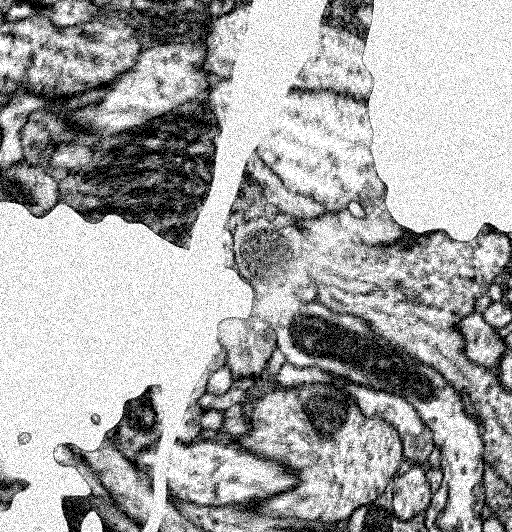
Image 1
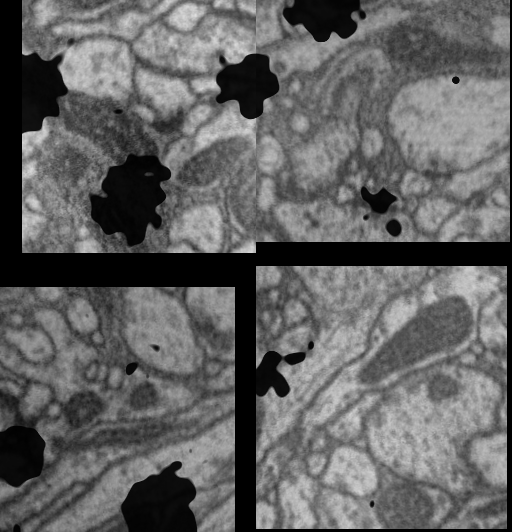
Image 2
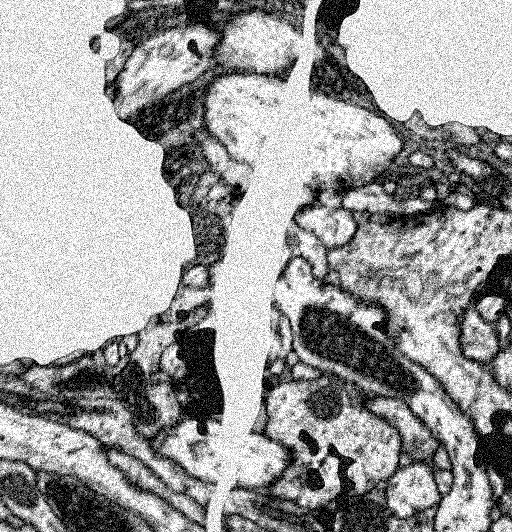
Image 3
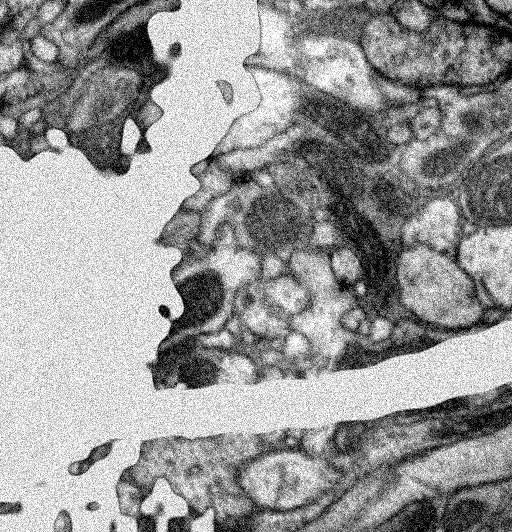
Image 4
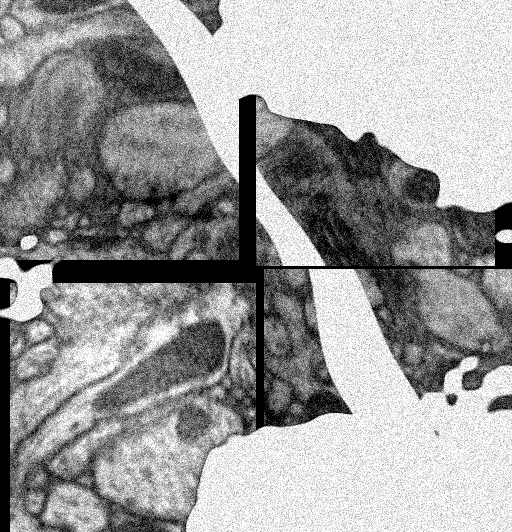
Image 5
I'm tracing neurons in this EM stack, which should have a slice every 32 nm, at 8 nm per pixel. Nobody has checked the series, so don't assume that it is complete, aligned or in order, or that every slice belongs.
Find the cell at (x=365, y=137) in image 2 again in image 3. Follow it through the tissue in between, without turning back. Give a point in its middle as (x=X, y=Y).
(x=419, y=159)

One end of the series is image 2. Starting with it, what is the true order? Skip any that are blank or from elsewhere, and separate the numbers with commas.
2, 5, 3, 4, 1

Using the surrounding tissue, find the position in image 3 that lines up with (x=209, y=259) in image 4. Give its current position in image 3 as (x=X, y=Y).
(x=313, y=294)

